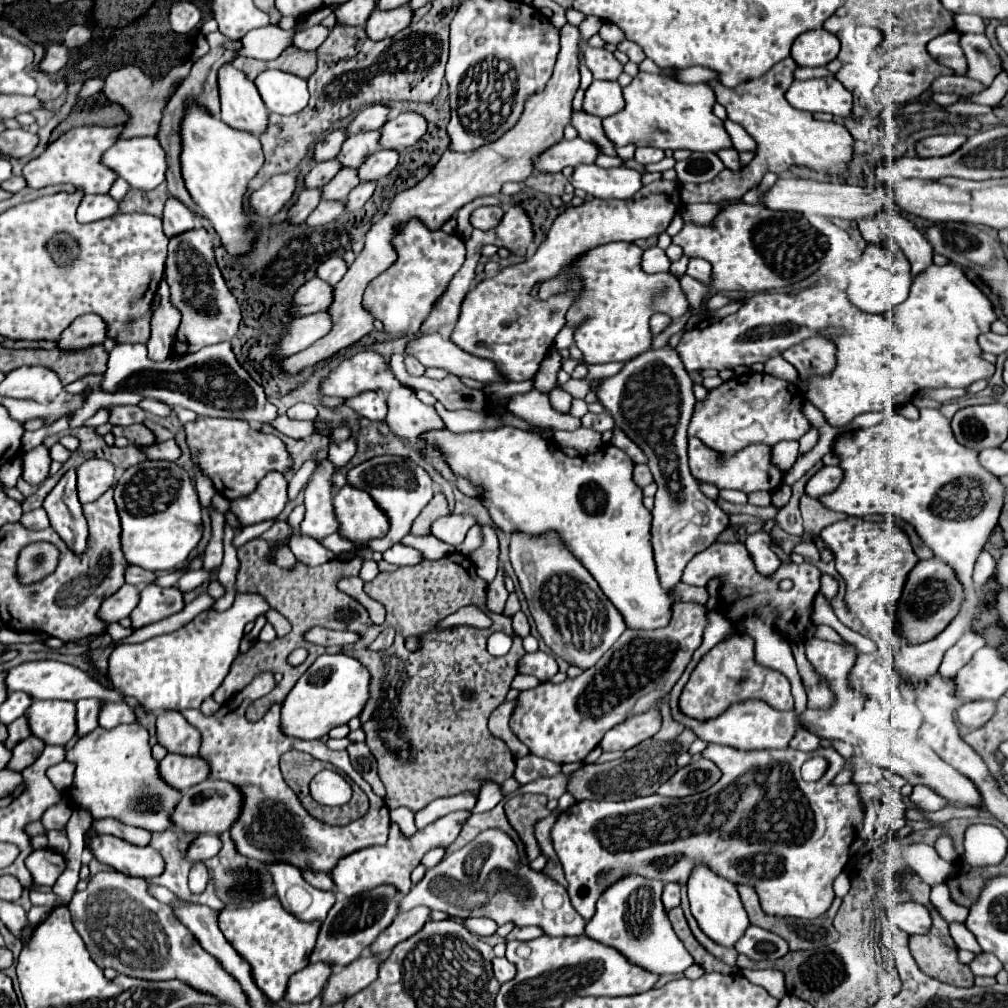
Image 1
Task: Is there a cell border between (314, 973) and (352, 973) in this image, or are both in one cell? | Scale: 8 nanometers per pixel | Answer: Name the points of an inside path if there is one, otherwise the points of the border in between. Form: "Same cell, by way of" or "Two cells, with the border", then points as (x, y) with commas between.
Two cells, with the border (320, 997), (323, 988), (326, 986), (327, 980), (330, 978), (330, 975), (332, 974), (332, 969)

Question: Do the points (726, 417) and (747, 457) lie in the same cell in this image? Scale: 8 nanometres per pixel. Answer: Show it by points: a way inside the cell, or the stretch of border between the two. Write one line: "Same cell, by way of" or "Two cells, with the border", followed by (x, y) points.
Two cells, with the border (688, 437), (699, 438), (705, 446), (717, 451), (725, 458), (737, 453), (744, 447), (758, 443), (772, 447)

